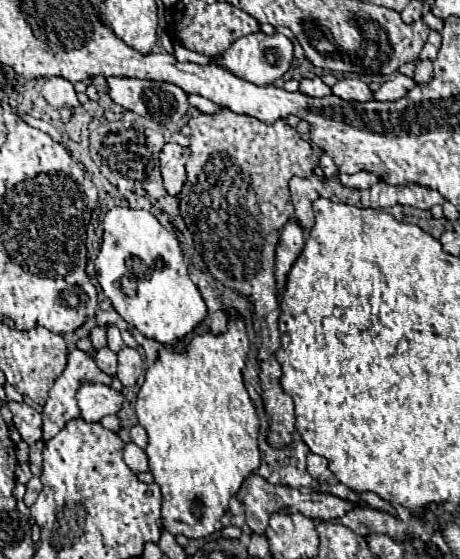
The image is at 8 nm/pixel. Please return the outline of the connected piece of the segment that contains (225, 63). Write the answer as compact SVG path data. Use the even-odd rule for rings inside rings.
M256 31L256 33L244 35L238 41L234 41L232 47L222 57L216 57L216 63L254 85L272 85L276 79L280 79L290 69L292 55L294 55L294 49L288 37L280 33L266 35L262 31Z

